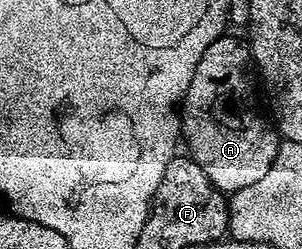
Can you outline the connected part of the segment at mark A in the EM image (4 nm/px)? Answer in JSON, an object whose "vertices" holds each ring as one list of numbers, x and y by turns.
{"vertices":[[230,34,218,36,209,46,209,50,205,50,205,54,201,54,201,62,197,62,197,70,193,74,193,82,189,82,189,90,183,95,181,101,181,136,185,141,185,148,187,144,188,149,186,148,186,151,189,153,191,159,197,162,197,166,201,166,201,170,205,170,209,182,213,182,213,186,217,186,225,194,235,193,241,190,242,187,250,186,253,182,260,181,265,174,269,174,269,166,275,164,275,159,279,153,281,137,274,123,272,123,266,115,263,117,262,114,259,113,258,106,255,105,255,88,251,85,252,73,249,71,252,64,251,49,246,43,244,43,244,41,242,44,237,37,230,36]]}

